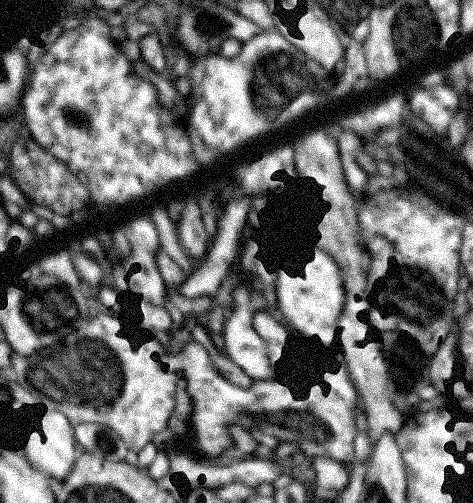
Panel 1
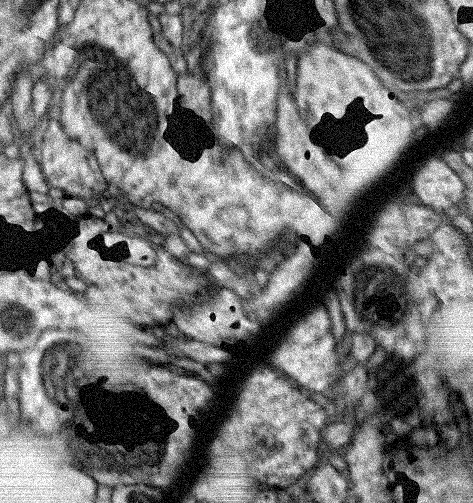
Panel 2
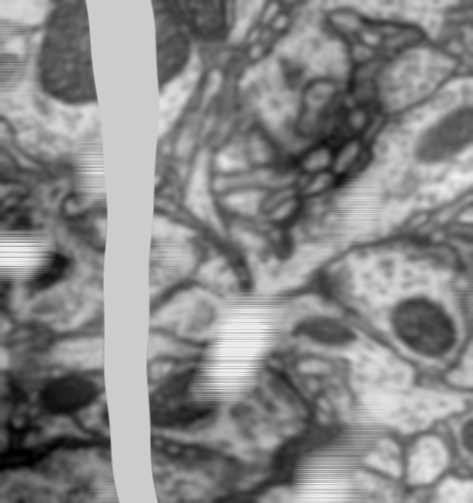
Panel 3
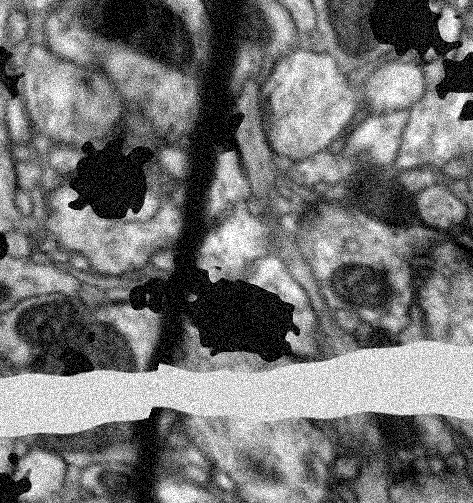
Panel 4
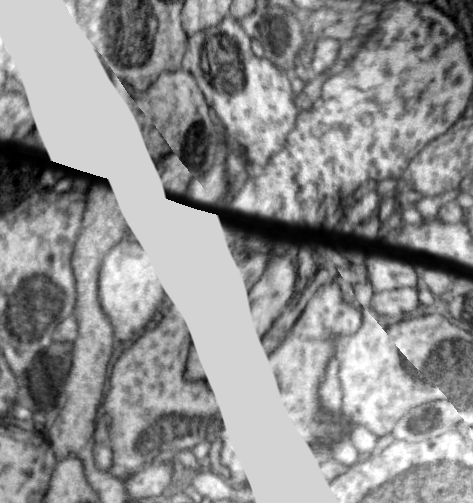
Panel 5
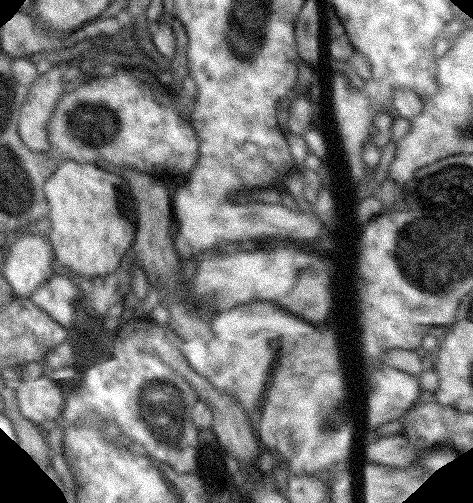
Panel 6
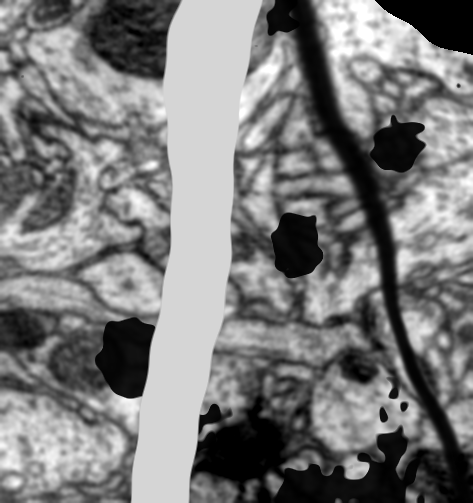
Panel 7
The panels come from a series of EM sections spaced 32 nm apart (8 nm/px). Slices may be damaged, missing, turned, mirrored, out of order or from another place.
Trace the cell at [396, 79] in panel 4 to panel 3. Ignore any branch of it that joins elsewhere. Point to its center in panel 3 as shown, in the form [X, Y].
[427, 457]

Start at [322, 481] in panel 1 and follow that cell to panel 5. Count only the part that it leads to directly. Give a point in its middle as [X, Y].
[149, 483]

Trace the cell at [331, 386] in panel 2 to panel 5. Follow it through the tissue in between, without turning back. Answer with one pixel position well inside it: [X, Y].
[131, 280]

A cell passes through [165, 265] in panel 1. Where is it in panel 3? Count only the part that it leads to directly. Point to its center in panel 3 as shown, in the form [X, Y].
[230, 159]

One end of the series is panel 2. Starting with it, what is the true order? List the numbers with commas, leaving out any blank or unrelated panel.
2, 4, 6, 3, 7, 1, 5

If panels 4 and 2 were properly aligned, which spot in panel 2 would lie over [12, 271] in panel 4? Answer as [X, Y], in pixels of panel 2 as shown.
[32, 295]

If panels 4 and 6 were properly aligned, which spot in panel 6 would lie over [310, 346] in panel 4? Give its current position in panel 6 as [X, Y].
[245, 402]

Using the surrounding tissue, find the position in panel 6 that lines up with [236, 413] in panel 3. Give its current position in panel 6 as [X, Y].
[122, 380]

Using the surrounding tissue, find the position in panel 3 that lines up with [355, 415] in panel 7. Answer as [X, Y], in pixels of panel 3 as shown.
[405, 400]

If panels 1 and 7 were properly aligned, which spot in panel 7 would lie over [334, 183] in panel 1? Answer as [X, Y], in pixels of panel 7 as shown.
[287, 352]

